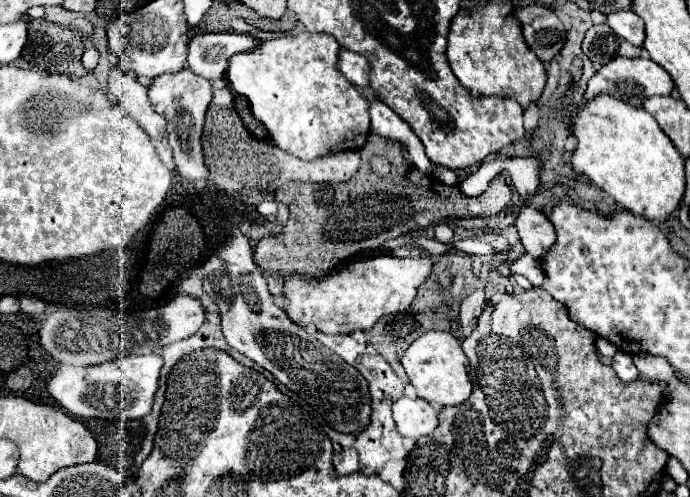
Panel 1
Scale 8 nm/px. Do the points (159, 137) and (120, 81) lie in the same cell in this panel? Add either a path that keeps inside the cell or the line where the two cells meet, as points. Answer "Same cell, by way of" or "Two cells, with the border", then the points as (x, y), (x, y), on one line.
Same cell, by way of (136, 107)

